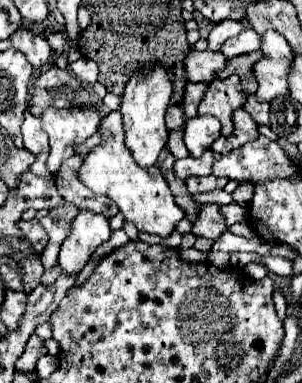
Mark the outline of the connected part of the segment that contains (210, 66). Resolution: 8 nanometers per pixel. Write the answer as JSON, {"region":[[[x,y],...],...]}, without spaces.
{"region":[[[190,51],[186,55],[184,67],[186,67],[186,75],[190,83],[210,83],[218,71],[222,71],[222,67],[226,67],[226,57],[222,53],[214,53],[214,51]]]}

